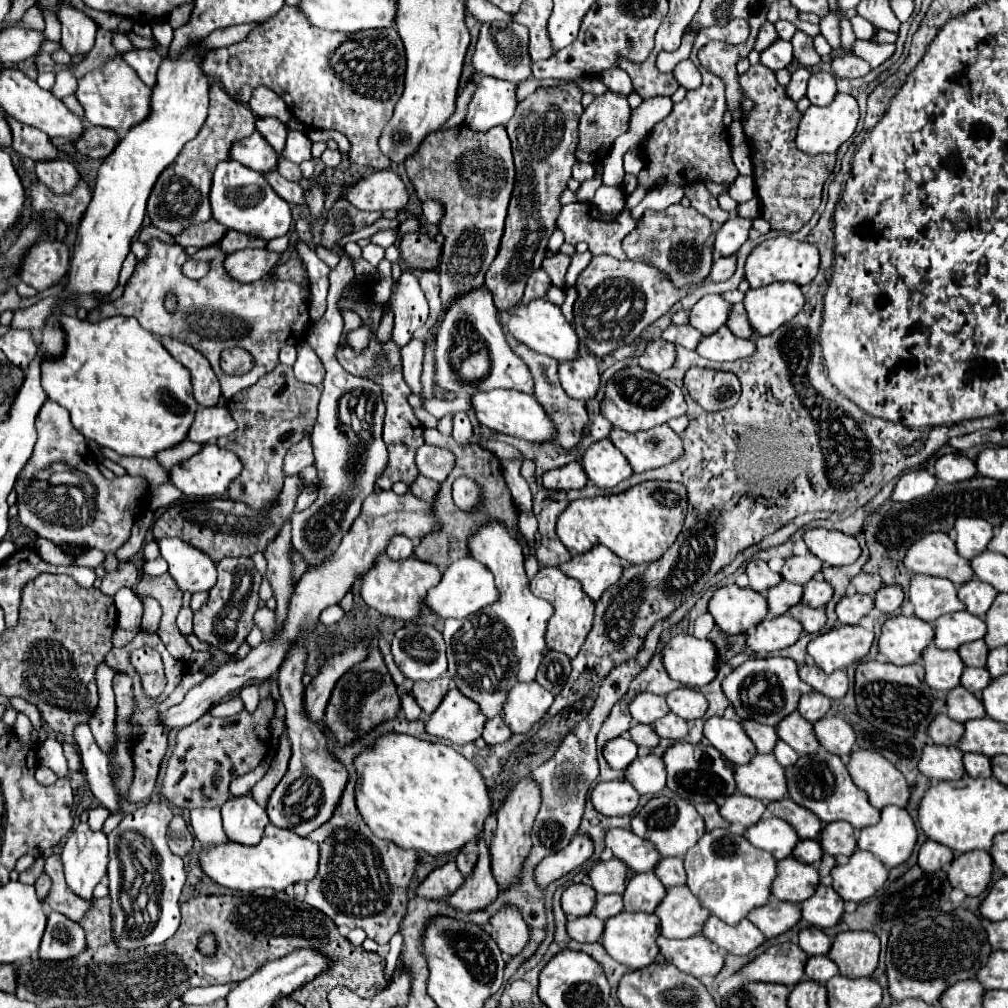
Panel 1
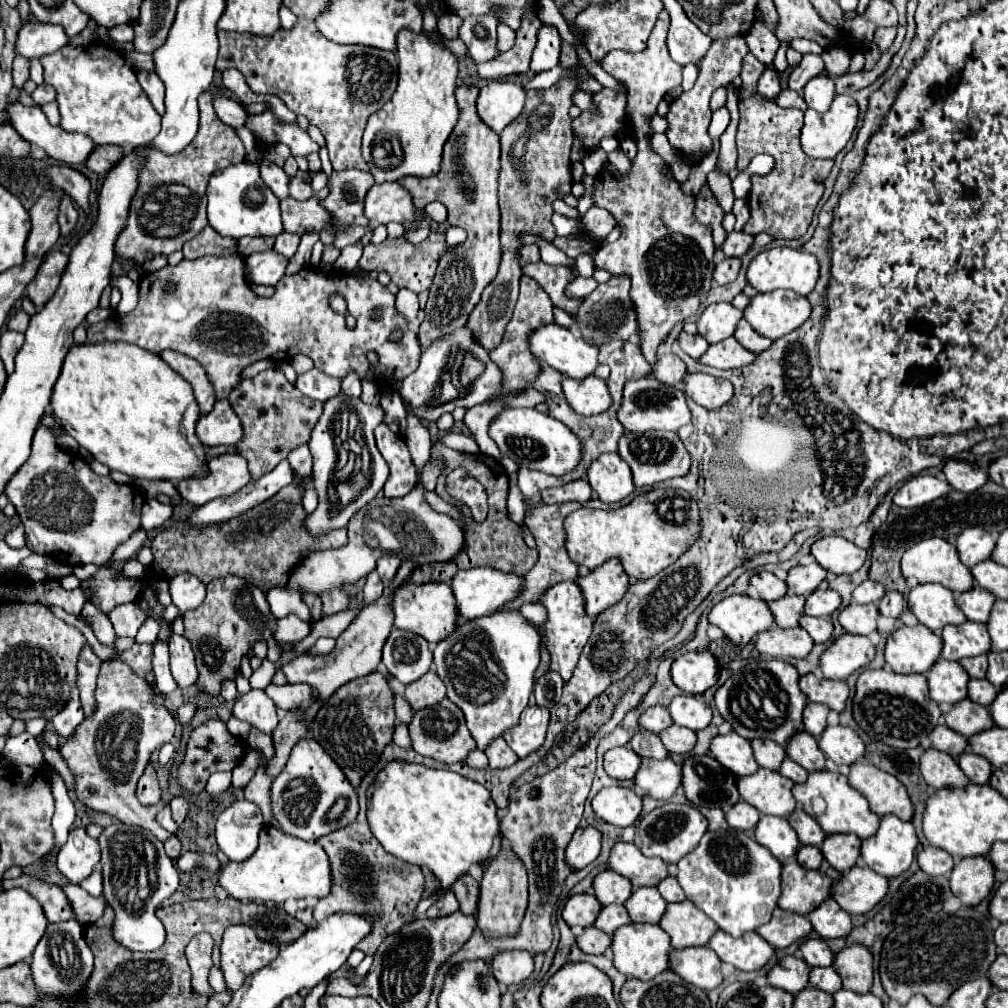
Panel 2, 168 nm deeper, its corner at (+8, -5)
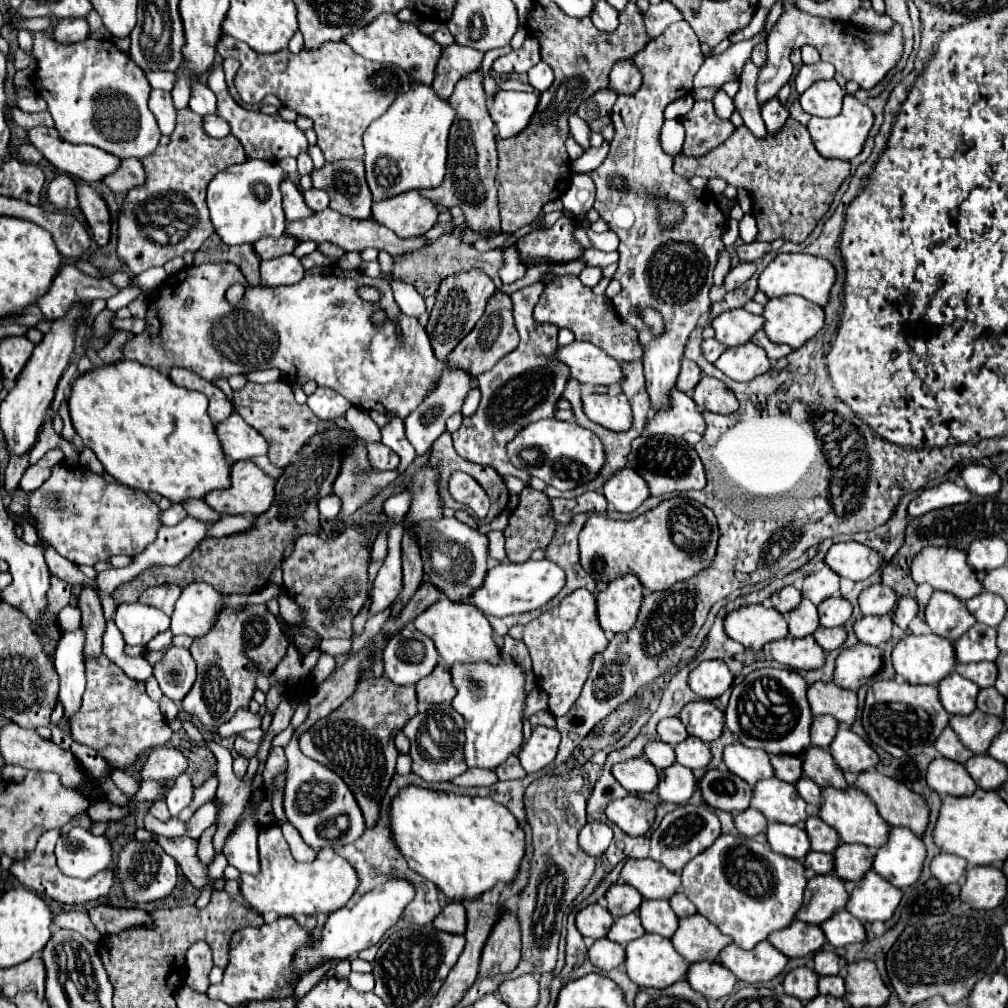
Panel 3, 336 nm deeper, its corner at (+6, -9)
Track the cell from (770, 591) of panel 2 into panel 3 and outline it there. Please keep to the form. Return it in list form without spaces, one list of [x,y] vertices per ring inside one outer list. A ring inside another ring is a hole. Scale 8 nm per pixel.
[[[785,586],[779,592],[775,592],[771,596],[771,600],[773,600],[775,610],[779,610],[783,616],[787,616],[793,608],[799,606],[799,602],[803,600],[803,594],[797,588],[793,588],[793,586]]]

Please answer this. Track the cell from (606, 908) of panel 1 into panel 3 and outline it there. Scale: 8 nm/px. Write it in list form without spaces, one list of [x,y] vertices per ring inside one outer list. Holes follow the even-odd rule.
[[[633,912],[633,914],[627,914],[627,916],[621,916],[615,920],[613,928],[609,930],[607,938],[621,944],[621,946],[627,946],[631,940],[643,936],[645,930],[641,926],[641,920],[639,920],[639,914]]]

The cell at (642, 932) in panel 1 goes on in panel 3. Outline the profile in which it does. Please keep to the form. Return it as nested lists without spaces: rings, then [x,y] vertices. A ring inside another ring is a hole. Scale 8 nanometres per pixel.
[[[643,934],[627,944],[627,974],[641,988],[663,990],[685,978],[689,964],[673,948],[669,938]]]

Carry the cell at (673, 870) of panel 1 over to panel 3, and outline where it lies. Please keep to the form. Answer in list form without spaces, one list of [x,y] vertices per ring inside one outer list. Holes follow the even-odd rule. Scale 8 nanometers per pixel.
[[[677,892],[671,900],[671,908],[673,908],[673,912],[679,916],[679,918],[687,918],[687,916],[693,916],[693,914],[697,914],[697,910],[695,910],[695,906],[693,906],[693,902],[683,894],[683,892]]]

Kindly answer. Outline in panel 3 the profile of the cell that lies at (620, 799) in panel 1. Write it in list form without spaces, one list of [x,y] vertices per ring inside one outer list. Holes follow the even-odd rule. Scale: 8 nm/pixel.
[[[627,796],[609,804],[607,816],[629,836],[645,836],[655,822],[655,804],[641,796]]]

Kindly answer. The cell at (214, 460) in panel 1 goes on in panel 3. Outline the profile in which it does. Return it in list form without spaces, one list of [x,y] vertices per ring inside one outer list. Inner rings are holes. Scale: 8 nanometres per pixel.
[[[235,462],[231,470],[231,488],[215,490],[205,502],[219,514],[251,514],[259,516],[269,510],[275,498],[275,480],[255,462]]]

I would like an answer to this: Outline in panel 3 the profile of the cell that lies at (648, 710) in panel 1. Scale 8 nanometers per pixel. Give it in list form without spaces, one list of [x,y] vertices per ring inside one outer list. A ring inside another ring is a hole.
[[[663,718],[657,726],[657,732],[659,732],[659,740],[667,742],[671,746],[677,746],[679,742],[683,742],[689,736],[689,732],[685,730],[685,726],[679,718]]]

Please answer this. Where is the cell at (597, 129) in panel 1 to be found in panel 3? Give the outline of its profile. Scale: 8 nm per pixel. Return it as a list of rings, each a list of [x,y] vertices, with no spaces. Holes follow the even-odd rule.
[[[631,58],[615,62],[611,70],[611,84],[617,94],[633,94],[641,86],[641,72]]]

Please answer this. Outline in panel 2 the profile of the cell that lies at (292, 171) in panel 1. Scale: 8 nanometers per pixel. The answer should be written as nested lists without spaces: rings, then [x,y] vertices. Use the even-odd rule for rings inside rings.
[[[293,176],[289,180],[289,196],[297,198],[297,200],[307,200],[311,198],[311,184],[307,184],[303,178]]]

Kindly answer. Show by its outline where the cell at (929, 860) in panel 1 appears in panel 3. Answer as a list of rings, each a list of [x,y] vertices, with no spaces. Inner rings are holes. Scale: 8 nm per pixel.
[[[945,852],[935,856],[931,862],[931,872],[941,884],[961,882],[965,876],[965,868],[967,868],[967,862],[963,858],[953,856],[953,854],[945,854]]]

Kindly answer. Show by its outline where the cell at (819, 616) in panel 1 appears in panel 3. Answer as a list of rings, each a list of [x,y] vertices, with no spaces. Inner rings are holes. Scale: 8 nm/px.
[[[817,628],[815,630],[815,640],[817,640],[817,644],[825,650],[825,652],[829,652],[829,650],[835,650],[835,648],[841,648],[843,646],[843,642],[847,640],[847,632],[845,632],[845,628]]]

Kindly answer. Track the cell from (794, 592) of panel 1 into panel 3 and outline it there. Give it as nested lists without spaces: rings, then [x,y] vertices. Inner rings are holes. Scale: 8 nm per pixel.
[[[803,598],[801,606],[797,606],[797,610],[793,610],[793,614],[789,614],[787,620],[789,620],[789,636],[793,638],[809,636],[819,628],[817,606]]]

